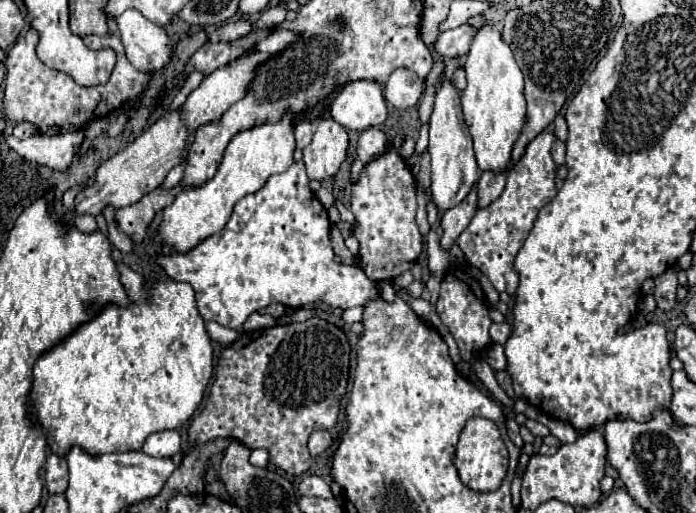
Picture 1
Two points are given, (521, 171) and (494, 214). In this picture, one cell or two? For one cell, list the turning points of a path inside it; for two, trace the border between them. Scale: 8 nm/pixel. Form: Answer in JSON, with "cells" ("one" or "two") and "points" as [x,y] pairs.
{"cells":"one","points":[[512,179],[502,203],[494,211]]}

